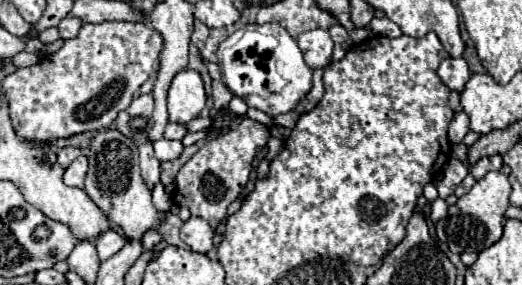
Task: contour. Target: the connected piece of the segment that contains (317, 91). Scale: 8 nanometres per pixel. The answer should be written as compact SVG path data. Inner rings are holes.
M324 68L316 69L313 71L313 86L310 92L306 95L301 106L299 107L300 113L306 113L315 108L324 95L324 87L322 82L322 74L324 74Z

